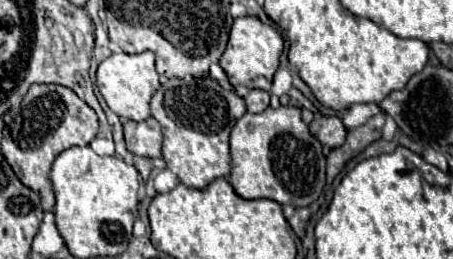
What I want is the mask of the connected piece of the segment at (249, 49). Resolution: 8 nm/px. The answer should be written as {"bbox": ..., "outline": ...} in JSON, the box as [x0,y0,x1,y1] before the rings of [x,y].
{"bbox":[219,17,283,91],"outline":[[[241,17],[233,21],[229,43],[219,63],[227,73],[231,85],[245,85],[247,89],[269,91],[273,75],[279,67],[281,53],[283,53],[283,37],[271,25],[261,23],[257,17]]]}

